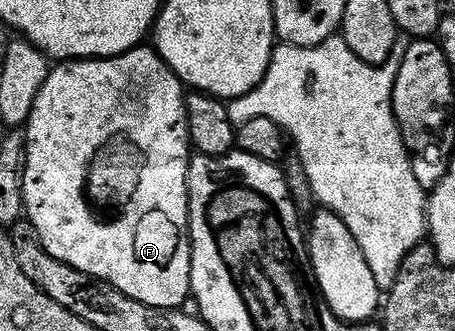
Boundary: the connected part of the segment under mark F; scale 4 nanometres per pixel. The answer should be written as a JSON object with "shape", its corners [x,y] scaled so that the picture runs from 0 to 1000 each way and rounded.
{"shape":[[[308,133],[277,151],[264,163],[253,163],[246,175],[167,175],[163,181],[138,181],[127,193],[114,196],[105,208],[99,242],[90,254],[90,266],[81,266],[81,290],[73,302],[73,326],[64,338],[55,372],[55,450],[51,459],[51,631],[55,637],[57,668],[73,677],[73,689],[81,701],[81,713],[90,725],[90,737],[99,749],[99,761],[108,761],[108,773],[116,773],[125,785],[134,785],[143,798],[152,798],[165,816],[176,816],[204,840],[218,840],[226,852],[235,852],[248,870],[257,870],[266,882],[275,882],[275,894],[292,894],[292,906],[310,906],[310,918],[327,918],[330,924],[382,924],[387,931],[404,921],[402,909],[413,909],[415,879],[420,873],[420,849],[415,846],[415,822],[420,819],[420,710],[415,704],[415,674],[411,668],[411,495],[415,486],[415,420],[411,411],[411,326],[407,317],[407,263],[393,245],[371,205],[371,193],[363,193],[363,181],[330,136]]]}

